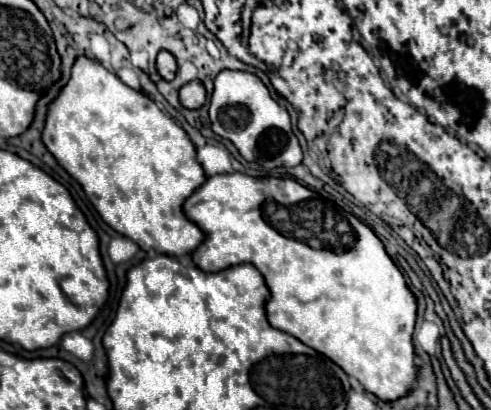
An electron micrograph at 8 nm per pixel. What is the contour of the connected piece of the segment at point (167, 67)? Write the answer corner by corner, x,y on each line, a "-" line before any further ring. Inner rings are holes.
160,51
158,59
156,59
156,69
158,69
162,79
172,81
174,73
176,73
176,59
174,59
174,55
168,53
168,51

